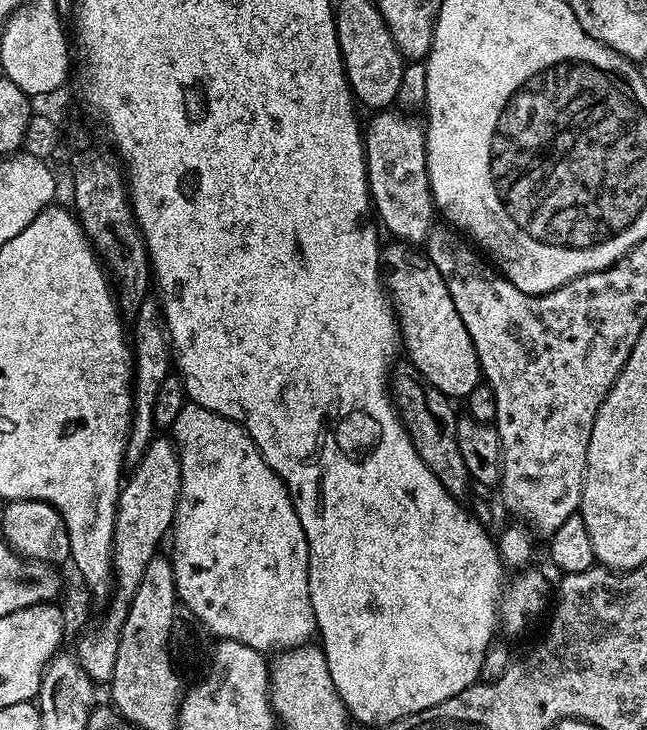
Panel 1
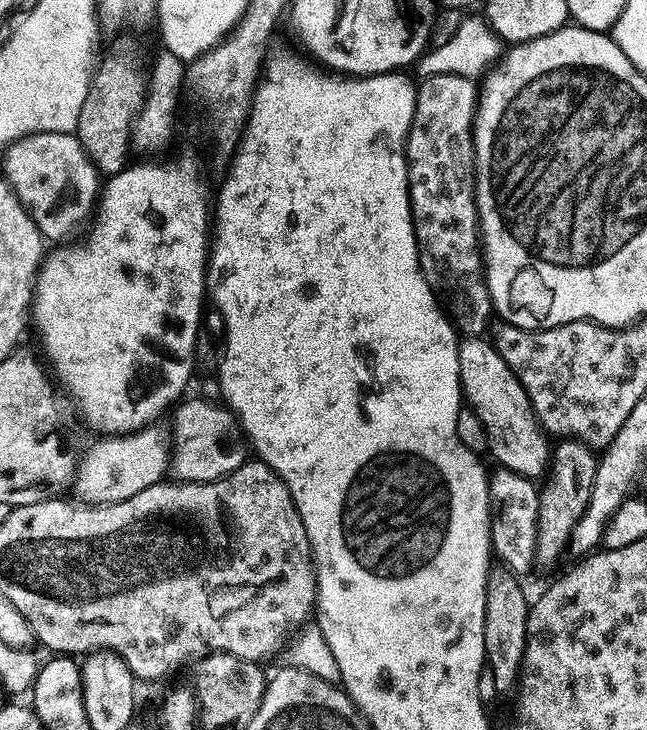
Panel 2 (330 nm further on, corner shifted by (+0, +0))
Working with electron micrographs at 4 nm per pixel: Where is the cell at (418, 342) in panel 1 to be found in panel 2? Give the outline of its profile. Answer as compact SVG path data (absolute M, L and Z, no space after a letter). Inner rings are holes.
M465 335L459 341L459 346L460 391L467 407L471 408L474 414L478 414L478 418L486 430L490 456L496 459L497 465L510 468L523 476L537 478L536 476L541 475L540 477L543 477L550 464L550 444L548 448L547 442L549 443L549 441L546 439L540 424L536 421L532 403L522 386L522 382L514 374L514 370L510 370L510 366L506 366L506 362L502 362L498 350L483 335Z

